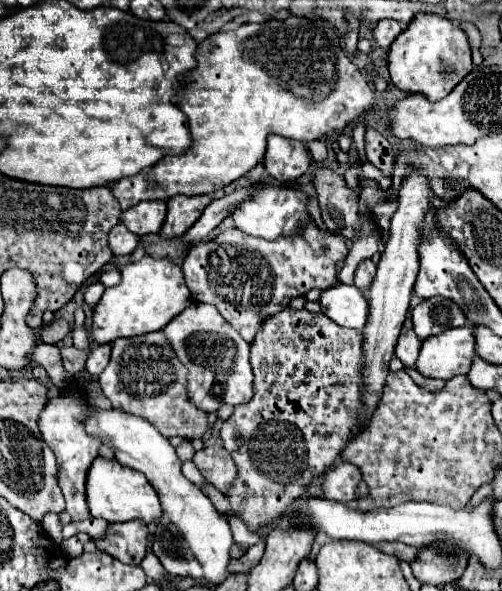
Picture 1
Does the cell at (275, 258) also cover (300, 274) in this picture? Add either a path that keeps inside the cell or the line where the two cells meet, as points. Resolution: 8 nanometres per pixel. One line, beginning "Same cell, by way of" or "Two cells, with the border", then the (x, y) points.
Same cell, by way of (293, 281)

